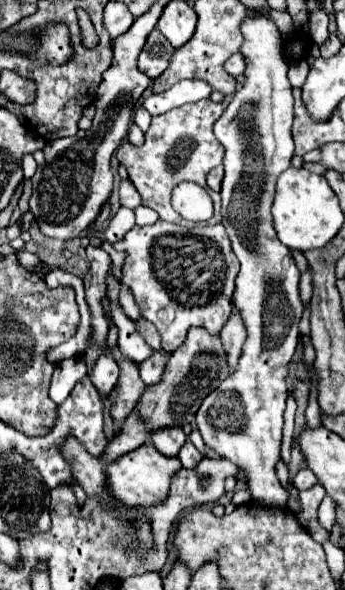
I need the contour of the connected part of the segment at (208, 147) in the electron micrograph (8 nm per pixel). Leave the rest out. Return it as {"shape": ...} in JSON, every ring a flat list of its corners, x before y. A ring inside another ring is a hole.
{"shape":[[202,99,192,105,184,105,172,109,164,115,152,119,150,129,146,131,146,139,140,147,132,147,128,141,116,151,116,159,120,165,126,167,128,177,132,179,134,187,142,195,142,205,154,209,162,221,186,225,186,221,172,209,170,197,172,189,182,181,192,181,204,187,208,193,210,187,206,185,206,175,210,169,222,165,222,145,212,133,214,121,222,115,222,103,212,103,210,99]]}

